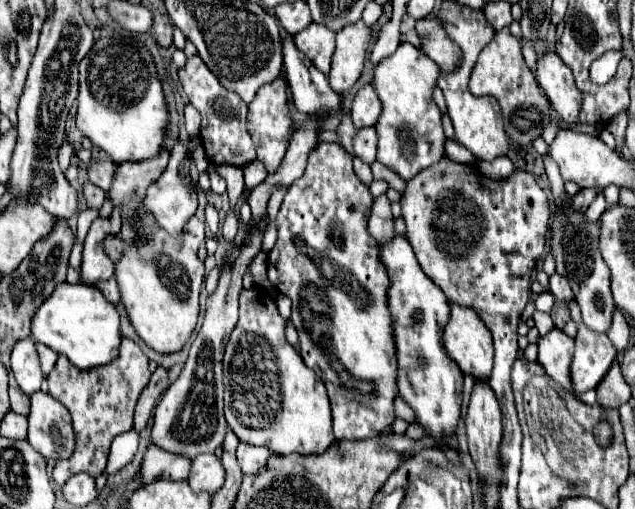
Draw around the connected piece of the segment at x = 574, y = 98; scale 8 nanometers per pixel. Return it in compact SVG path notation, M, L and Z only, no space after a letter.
M547 47L537 57L535 73L537 73L537 81L541 89L549 97L559 117L569 123L577 123L577 113L581 107L581 93L575 87L569 67L561 63L561 57L555 53L553 47Z

